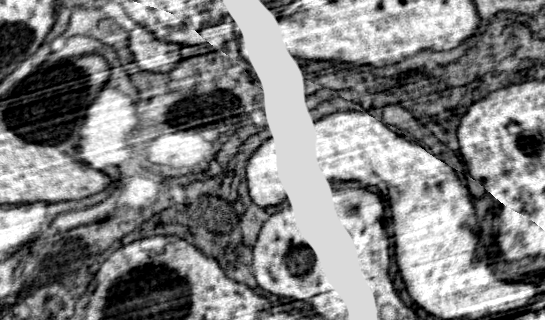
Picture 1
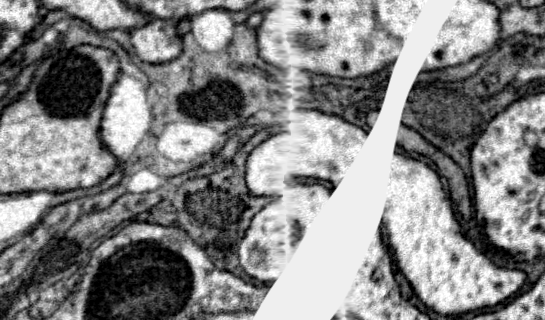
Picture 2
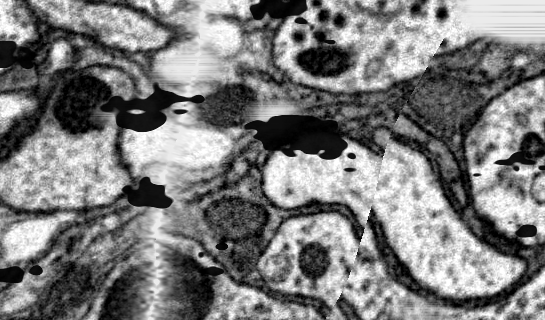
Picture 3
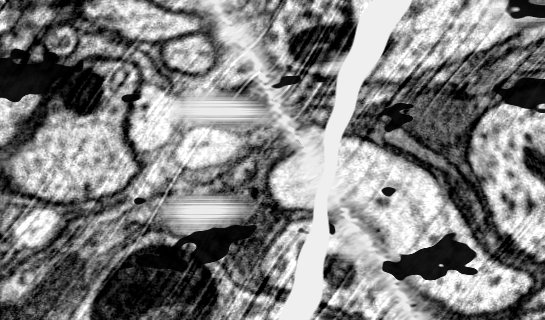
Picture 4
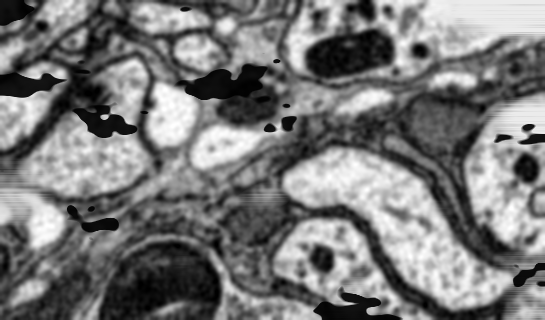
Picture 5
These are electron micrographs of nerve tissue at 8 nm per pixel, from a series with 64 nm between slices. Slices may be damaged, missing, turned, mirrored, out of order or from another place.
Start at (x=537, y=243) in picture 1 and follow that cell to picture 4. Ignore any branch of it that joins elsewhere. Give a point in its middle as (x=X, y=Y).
(x=511, y=169)

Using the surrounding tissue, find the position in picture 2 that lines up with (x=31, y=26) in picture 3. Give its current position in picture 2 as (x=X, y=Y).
(x=25, y=9)

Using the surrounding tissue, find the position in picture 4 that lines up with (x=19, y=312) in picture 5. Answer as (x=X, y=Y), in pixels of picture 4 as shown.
(x=7, y=312)

